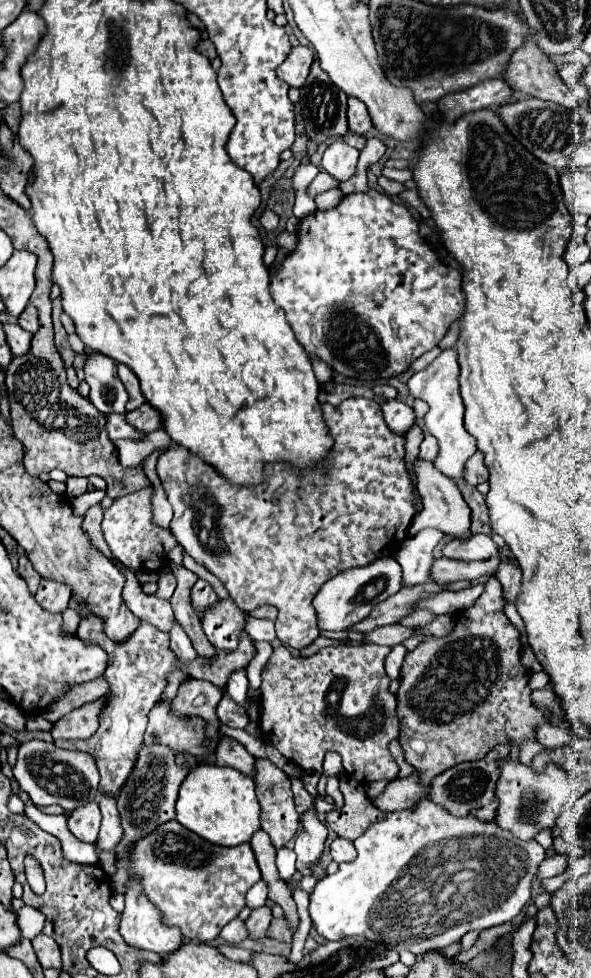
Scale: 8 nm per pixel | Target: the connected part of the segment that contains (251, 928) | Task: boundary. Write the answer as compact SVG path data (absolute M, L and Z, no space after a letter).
M262 906L262 908L252 910L250 918L246 920L246 926L248 926L248 934L250 934L250 938L254 938L254 940L256 940L256 938L264 938L270 922L272 922L272 912L270 912L268 906Z

